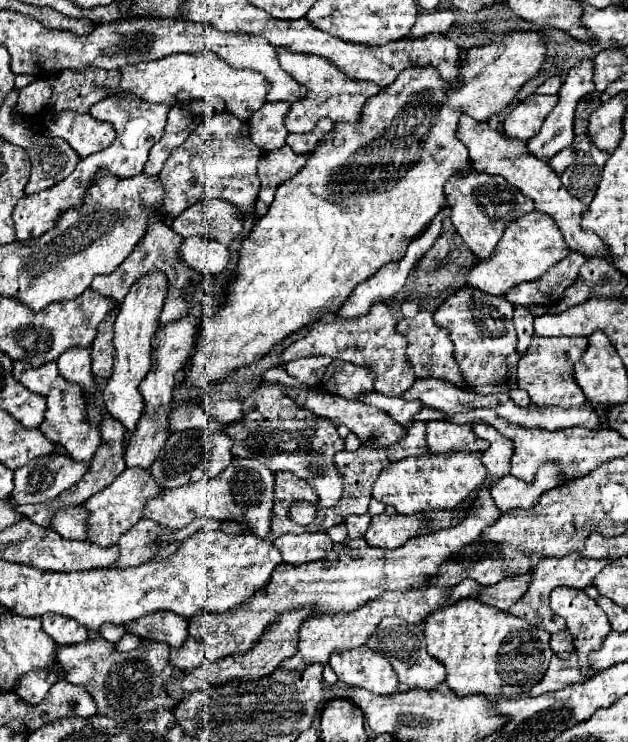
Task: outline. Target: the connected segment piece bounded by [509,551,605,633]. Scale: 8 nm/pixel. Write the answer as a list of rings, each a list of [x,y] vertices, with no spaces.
[[[577,551],[561,557],[561,559],[555,559],[555,557],[547,557],[547,559],[541,559],[539,565],[533,569],[531,573],[531,581],[529,581],[529,587],[527,587],[527,593],[509,609],[511,615],[515,617],[521,617],[525,621],[529,621],[531,625],[539,627],[539,629],[545,629],[549,633],[557,633],[557,631],[563,631],[565,629],[565,621],[543,621],[543,619],[553,619],[555,613],[551,611],[549,607],[549,595],[555,587],[559,585],[565,585],[565,587],[581,587],[585,589],[587,585],[591,585],[591,581],[595,579],[595,575],[605,567],[605,559],[585,559],[581,557]]]

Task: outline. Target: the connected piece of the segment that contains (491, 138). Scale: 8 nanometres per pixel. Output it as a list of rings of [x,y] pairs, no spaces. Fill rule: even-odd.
[[[461,115],[459,127],[457,127],[457,137],[469,149],[469,159],[473,163],[473,169],[489,173],[489,175],[501,175],[513,187],[517,187],[521,193],[525,193],[535,203],[537,211],[541,211],[541,213],[549,215],[551,219],[555,219],[565,243],[569,245],[569,249],[579,251],[585,257],[603,255],[607,261],[611,259],[609,253],[607,253],[607,247],[603,245],[603,241],[595,233],[585,233],[581,229],[581,215],[587,211],[587,205],[567,193],[567,189],[561,183],[561,177],[551,169],[551,165],[547,161],[529,159],[531,151],[527,149],[525,141],[509,139],[501,131],[497,131],[497,129],[493,131],[489,127],[489,121],[475,121],[469,115]]]

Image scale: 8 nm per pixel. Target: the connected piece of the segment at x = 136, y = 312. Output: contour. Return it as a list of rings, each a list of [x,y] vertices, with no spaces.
[[[161,271],[141,277],[139,281],[133,283],[131,291],[121,303],[121,309],[115,321],[115,339],[113,339],[115,365],[113,365],[113,375],[103,391],[103,403],[107,411],[111,413],[111,417],[115,417],[127,429],[127,441],[131,439],[131,433],[135,431],[135,425],[143,415],[143,397],[137,389],[143,377],[151,369],[151,351],[153,351],[151,339],[155,331],[161,327],[159,315],[165,303],[165,295],[167,295],[167,277]]]

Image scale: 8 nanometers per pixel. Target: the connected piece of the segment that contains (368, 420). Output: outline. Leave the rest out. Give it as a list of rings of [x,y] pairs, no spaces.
[[[285,387],[285,391],[295,399],[299,401],[299,405],[303,405],[305,409],[309,409],[311,413],[315,413],[317,417],[325,417],[329,421],[333,421],[335,425],[345,425],[351,429],[351,433],[355,433],[363,445],[367,447],[391,447],[395,445],[395,441],[399,441],[405,433],[405,429],[395,423],[387,413],[383,413],[381,409],[375,409],[375,407],[369,407],[361,401],[351,401],[351,399],[345,399],[345,397],[339,397],[339,395],[331,395],[331,393],[319,393],[319,391],[299,391],[299,389],[293,389],[293,387]]]

